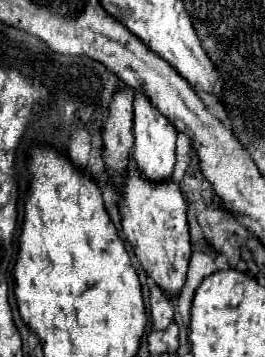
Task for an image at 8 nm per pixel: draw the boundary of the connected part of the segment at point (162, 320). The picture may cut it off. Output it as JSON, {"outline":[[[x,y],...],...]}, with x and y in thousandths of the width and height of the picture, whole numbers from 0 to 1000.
{"outline":[[[592,801],[570,807],[570,896],[592,924],[623,924],[653,902],[653,852]]]}

